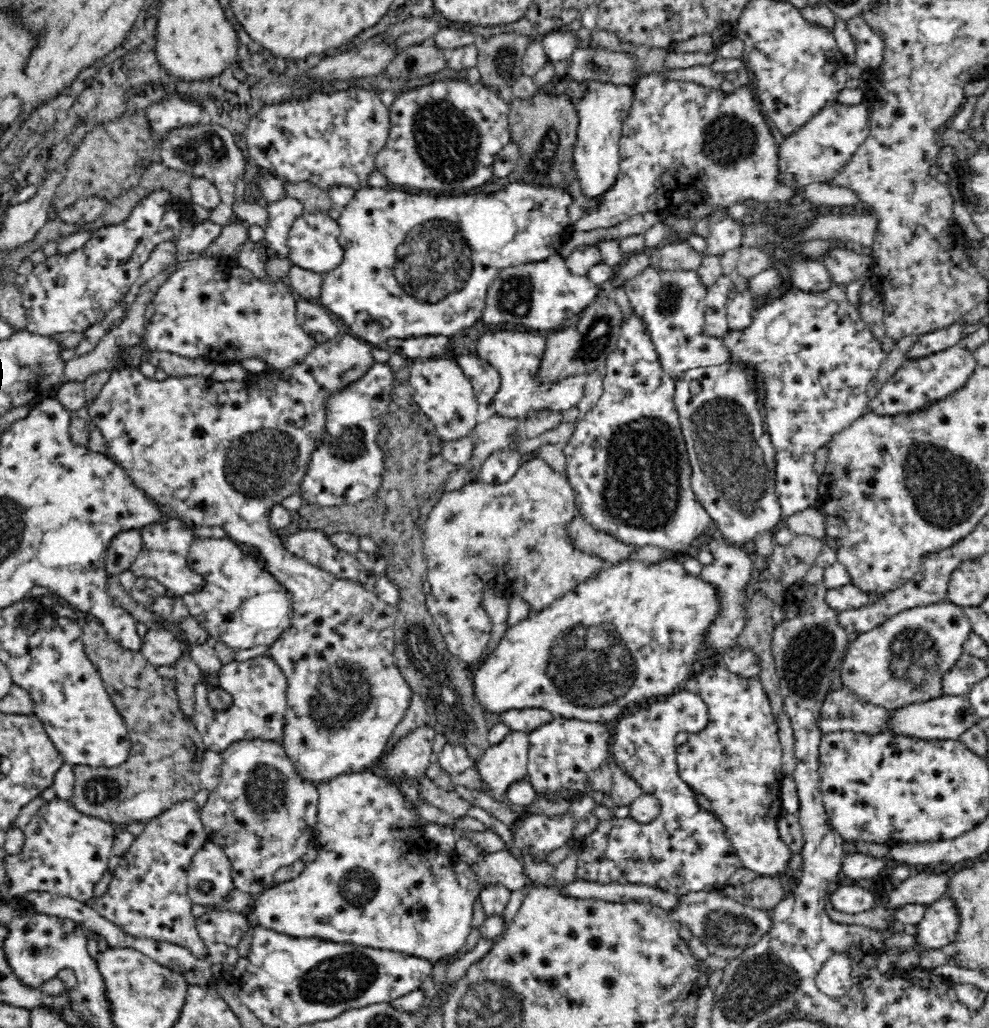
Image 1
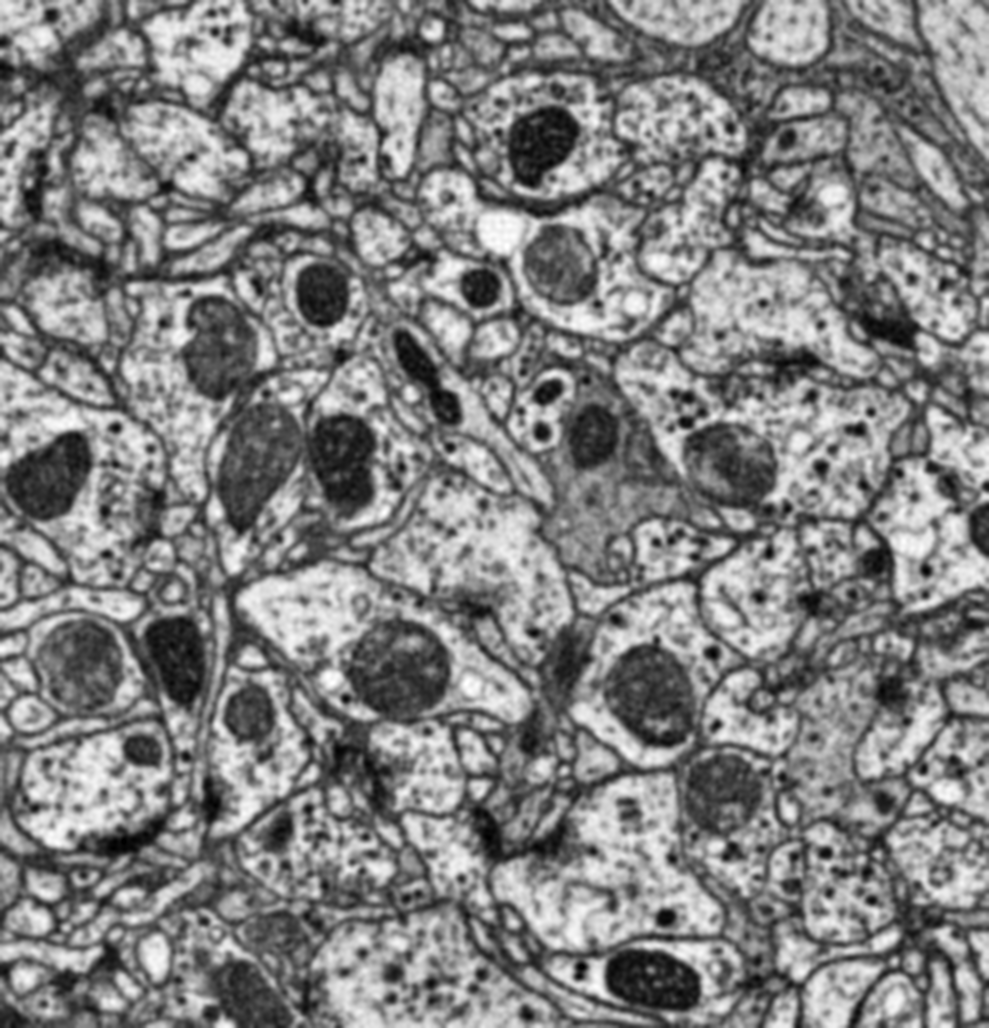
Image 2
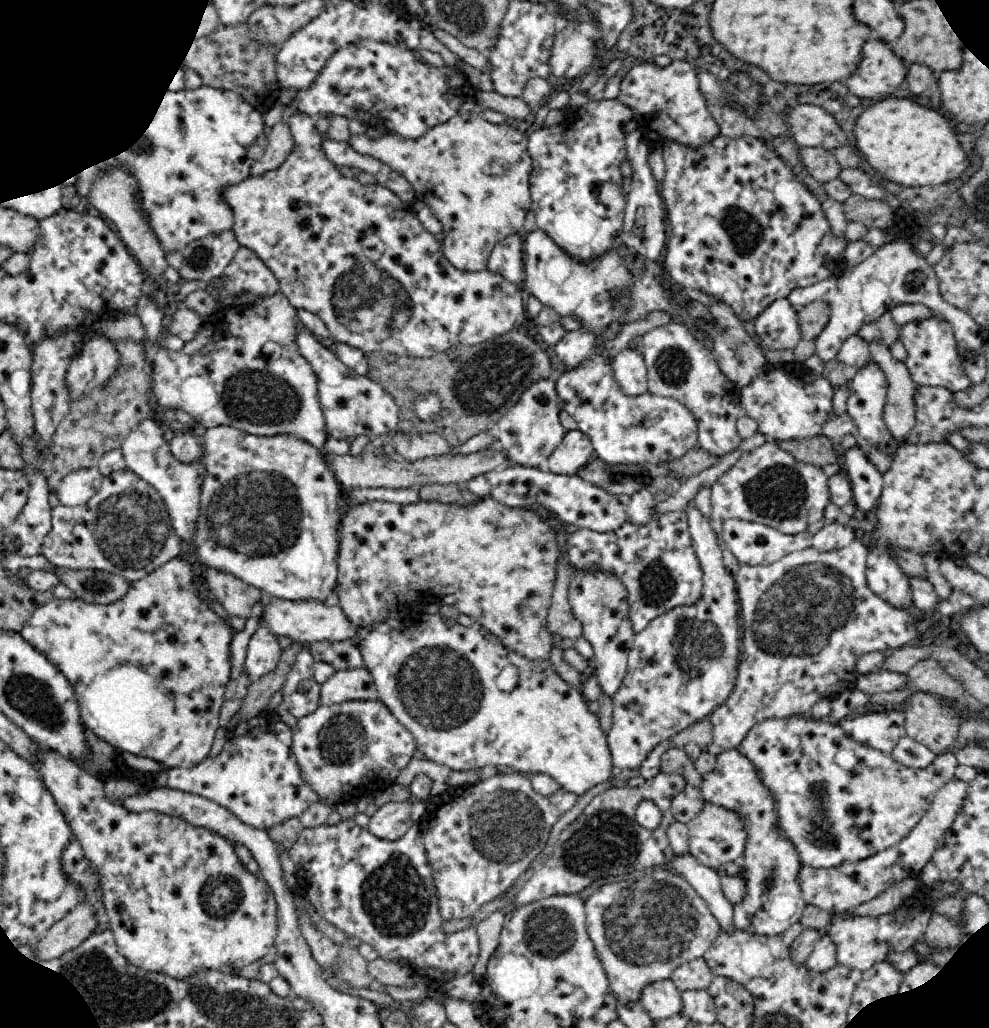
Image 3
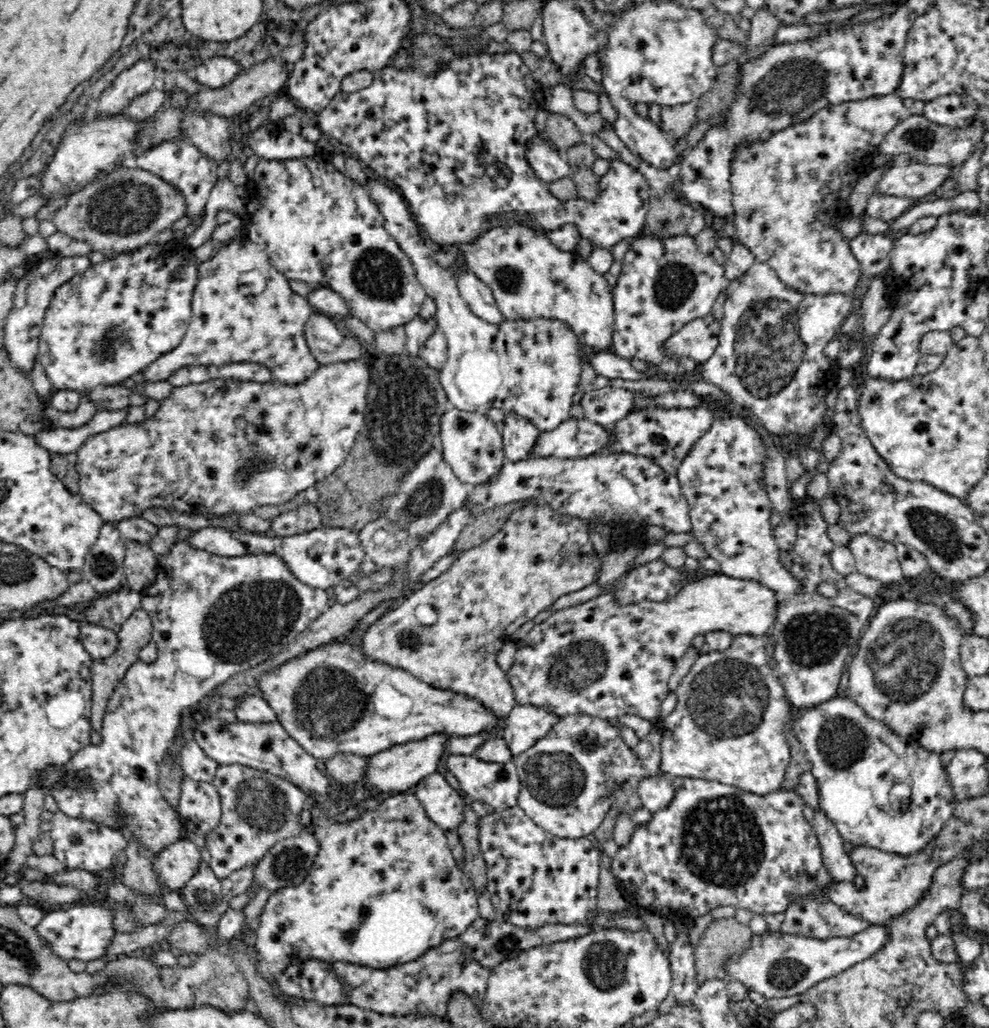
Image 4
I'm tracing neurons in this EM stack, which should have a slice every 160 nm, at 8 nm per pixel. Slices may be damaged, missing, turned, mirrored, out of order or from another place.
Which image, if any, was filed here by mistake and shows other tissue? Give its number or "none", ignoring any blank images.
none

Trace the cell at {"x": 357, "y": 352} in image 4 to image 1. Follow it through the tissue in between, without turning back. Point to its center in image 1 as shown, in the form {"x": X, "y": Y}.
{"x": 315, "y": 321}

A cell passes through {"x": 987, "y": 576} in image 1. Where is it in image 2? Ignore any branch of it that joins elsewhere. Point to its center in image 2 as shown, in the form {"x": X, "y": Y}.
{"x": 34, "y": 583}

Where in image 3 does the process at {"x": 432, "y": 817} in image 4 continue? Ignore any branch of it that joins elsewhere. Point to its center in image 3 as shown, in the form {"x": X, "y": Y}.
{"x": 264, "y": 650}

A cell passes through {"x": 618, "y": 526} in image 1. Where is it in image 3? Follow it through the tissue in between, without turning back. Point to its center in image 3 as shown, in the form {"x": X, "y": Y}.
{"x": 657, "y": 567}

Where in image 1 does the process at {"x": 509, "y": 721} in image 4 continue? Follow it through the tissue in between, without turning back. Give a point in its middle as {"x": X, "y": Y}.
{"x": 501, "y": 765}

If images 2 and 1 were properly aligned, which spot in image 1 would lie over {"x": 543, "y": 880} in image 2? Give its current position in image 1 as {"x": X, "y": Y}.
{"x": 445, "y": 880}

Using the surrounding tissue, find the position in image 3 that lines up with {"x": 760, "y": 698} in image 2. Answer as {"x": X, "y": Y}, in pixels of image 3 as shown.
{"x": 180, "y": 437}

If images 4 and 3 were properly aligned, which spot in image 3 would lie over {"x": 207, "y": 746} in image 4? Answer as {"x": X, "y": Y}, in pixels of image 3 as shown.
{"x": 131, "y": 452}

